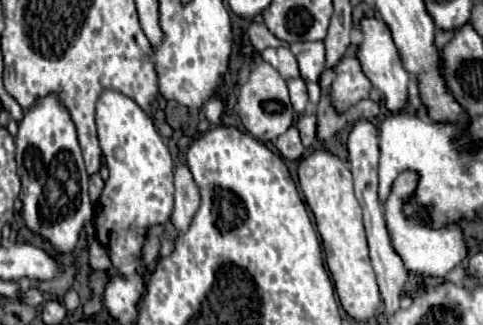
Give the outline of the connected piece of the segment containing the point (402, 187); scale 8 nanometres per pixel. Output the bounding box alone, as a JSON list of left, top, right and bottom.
[385,173,465,277]

